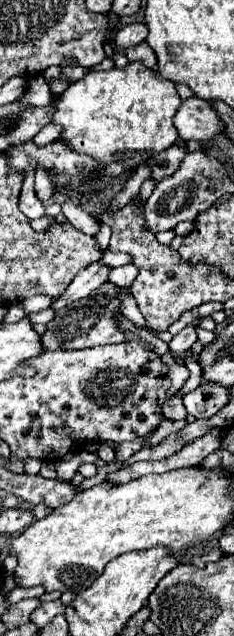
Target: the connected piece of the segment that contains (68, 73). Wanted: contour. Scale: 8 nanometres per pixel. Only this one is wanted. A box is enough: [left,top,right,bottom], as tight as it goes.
[59,60,87,84]

